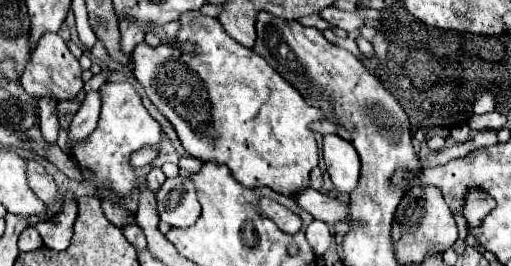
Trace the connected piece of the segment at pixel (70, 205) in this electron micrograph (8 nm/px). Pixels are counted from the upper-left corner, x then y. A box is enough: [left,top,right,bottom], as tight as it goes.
[36,193,78,249]

